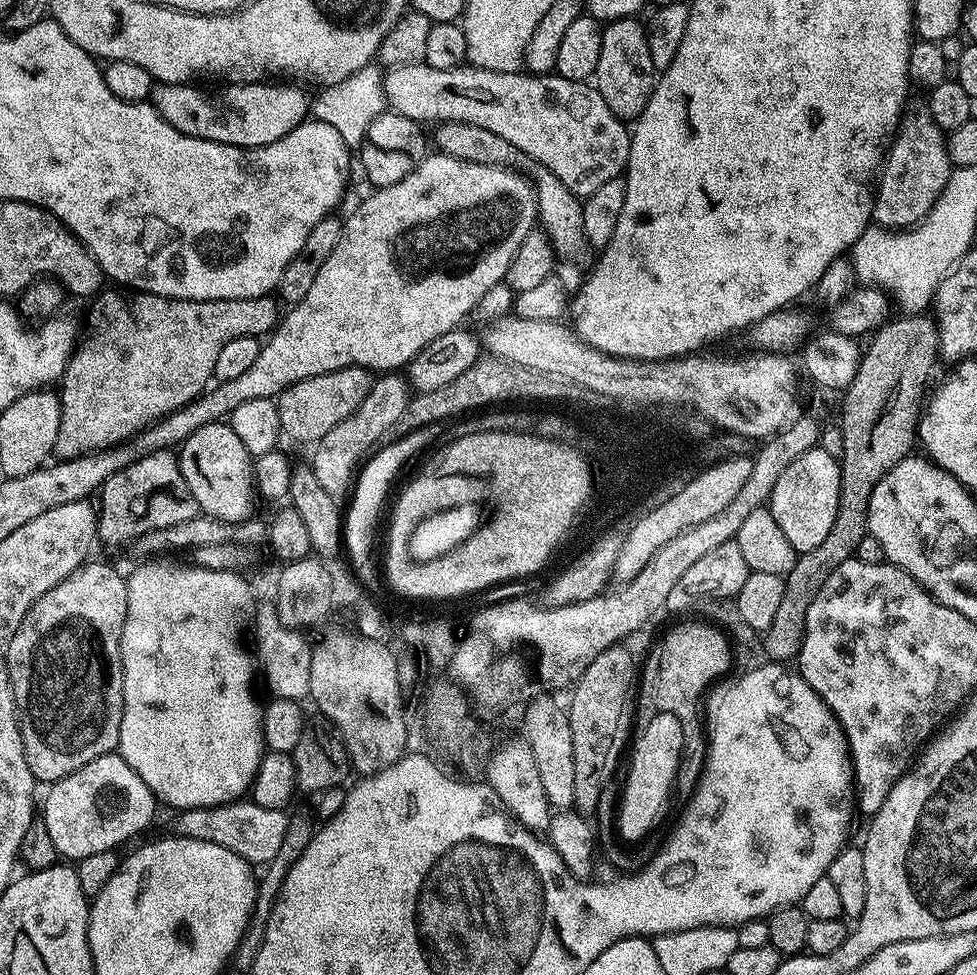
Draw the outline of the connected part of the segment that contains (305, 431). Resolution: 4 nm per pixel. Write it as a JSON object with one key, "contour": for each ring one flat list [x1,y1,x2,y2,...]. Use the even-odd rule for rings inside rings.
{"contour":[[343,368,334,370,330,374,318,374,314,378,306,378,294,382,280,393,276,400,276,409,280,419,280,430,285,437,292,440,301,440,308,446,315,445,317,440,322,439,342,418,350,418,354,410,366,398,370,390,374,376,366,368]]}

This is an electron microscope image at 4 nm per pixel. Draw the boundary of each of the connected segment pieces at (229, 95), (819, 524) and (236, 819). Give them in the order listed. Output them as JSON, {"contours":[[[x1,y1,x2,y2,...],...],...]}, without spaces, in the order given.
{"contours":[[[261,82,259,84,228,84,221,90,220,96,207,92,207,87,190,84,161,84,153,87,150,97,152,107,158,110,158,114,174,130,181,132,183,136,193,136,203,140,213,140,219,144,233,144,239,148,257,148,266,146,270,142,278,142,290,130,310,116,310,96,307,96,295,83,292,82]],[[824,446,812,448,796,461,778,478,778,486,774,486,770,507,774,514,774,522,786,534,790,546,794,546,797,554,814,550,819,546,826,534,830,534,830,526,834,526,834,518,838,514,838,498,840,497,840,461,824,449]],[[241,798,235,804,185,808,173,816,176,817,172,820,171,835,194,838,198,842,214,842,214,846,226,846,226,850,234,850,238,858,253,866,266,866,274,858,274,854,282,850,282,838,286,834,289,813,266,810,266,806,258,806,251,799]]]}

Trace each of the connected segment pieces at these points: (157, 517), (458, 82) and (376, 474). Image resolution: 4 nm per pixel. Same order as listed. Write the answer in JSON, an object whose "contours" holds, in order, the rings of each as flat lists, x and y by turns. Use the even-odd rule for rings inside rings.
{"contours":[[[171,451,155,452,118,470,104,483,98,499,98,536,108,544,128,544,147,531,189,522,198,515,194,494,190,494,180,461]],[[425,62,384,72,384,98,393,112,417,122,436,120,482,126,506,138,533,165,550,170,574,195,587,198,627,169,630,128,602,102,591,83,555,74,491,72,459,66,435,69]],[[431,424,412,431,406,438,398,442,384,444,377,449,363,464,357,473,354,485,350,494,352,500,344,514,342,522,342,544,347,556,349,567,353,575,358,579,360,585,371,595,378,594,384,587,384,576,382,568,376,562,374,556,374,530,378,524,380,512,388,496,388,492,404,467,412,458,416,457,422,450,426,449,436,438,443,435,443,425]]]}

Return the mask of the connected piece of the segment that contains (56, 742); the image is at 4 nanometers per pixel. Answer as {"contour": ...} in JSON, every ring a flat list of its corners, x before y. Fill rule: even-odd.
{"contour":[[85,562,58,586,46,590,16,628,8,647,8,681,20,719,26,762,37,781,55,782,94,758,115,753,120,747,124,675,120,639,126,622,128,581,125,573,108,564]]}

